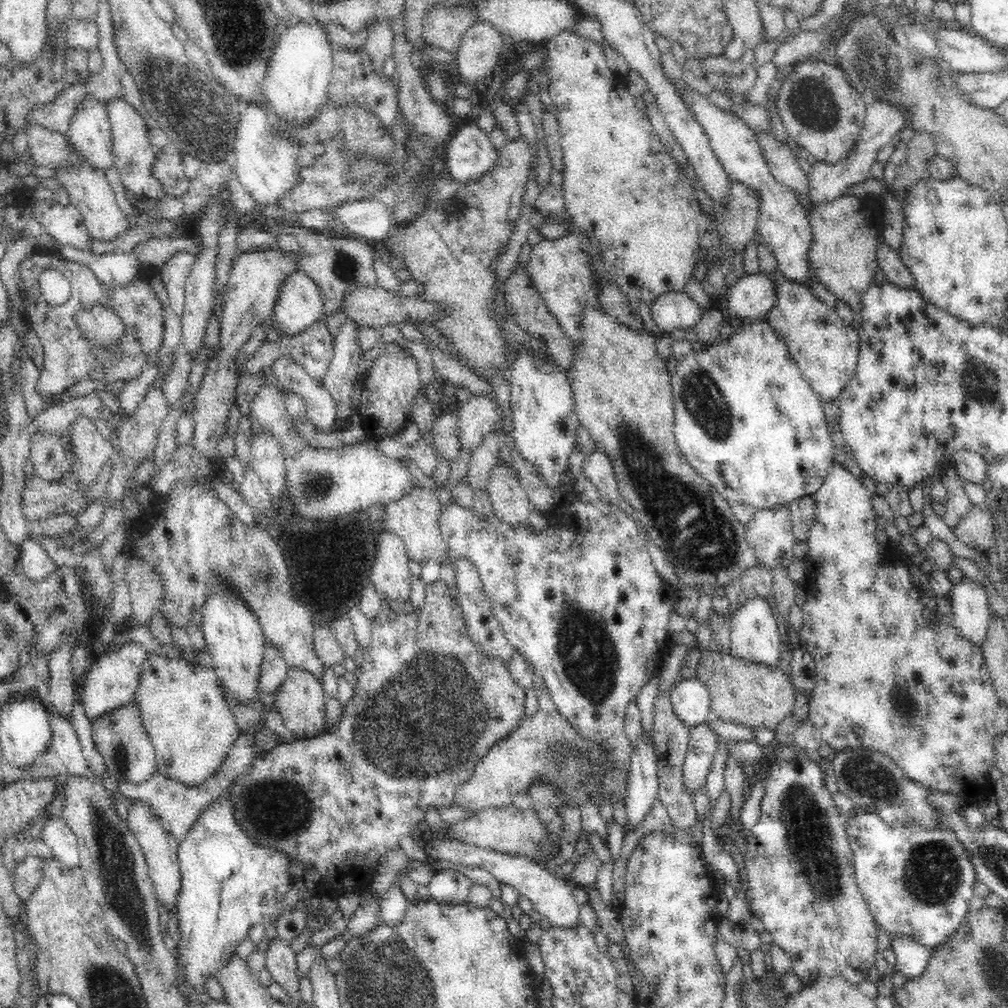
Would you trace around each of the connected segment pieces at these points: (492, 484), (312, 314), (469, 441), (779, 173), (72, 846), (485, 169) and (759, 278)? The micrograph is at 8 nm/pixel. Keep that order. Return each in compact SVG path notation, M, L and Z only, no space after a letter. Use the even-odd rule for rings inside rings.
M498 461L491 469L486 490L496 515L504 523L526 525L529 522L530 497L512 466Z
M292 271L281 286L273 319L281 334L291 336L326 318L323 292L304 272Z
M493 394L470 397L468 402L460 404L457 413L461 449L469 450L471 453L484 440L486 434L494 432L494 424L500 419L498 404Z
M756 132L772 176L796 196L809 198L809 175L800 169L796 155L771 132Z
M51 815L45 819L39 841L43 841L50 848L53 858L60 860L64 866L79 866L81 858L77 836L62 817Z
M475 119L467 126L457 125L439 152L453 179L461 183L488 174L499 159L499 152L492 147L490 136L478 127Z
M745 274L736 279L725 298L731 316L740 317L750 324L763 320L767 312L777 305L777 287L771 274Z

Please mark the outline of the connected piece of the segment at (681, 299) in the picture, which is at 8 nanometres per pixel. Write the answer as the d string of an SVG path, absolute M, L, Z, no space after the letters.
M665 292L650 304L651 318L662 331L668 333L687 329L702 320L705 308L700 308L685 293Z

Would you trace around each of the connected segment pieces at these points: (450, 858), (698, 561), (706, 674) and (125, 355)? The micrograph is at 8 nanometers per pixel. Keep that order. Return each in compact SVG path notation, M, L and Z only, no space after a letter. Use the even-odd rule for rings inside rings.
M437 836L430 838L427 851L432 858L452 865L465 864L469 867L484 868L484 870L491 872L496 880L517 888L519 894L529 898L532 901L533 908L549 921L551 927L574 929L578 928L578 924L581 923L578 915L580 905L576 903L573 891L568 886L568 881L556 878L553 871L540 867L528 857L502 854L456 839L439 838Z
M596 309L584 311L581 329L583 345L575 345L575 367L567 371L575 400L573 411L598 449L612 460L619 494L635 508L636 519L647 530L651 542L664 551L682 585L726 587L732 580L740 580L746 570L759 565L755 548L746 537L748 526L736 519L730 503L707 484L680 453L674 434L671 377L664 359L656 353L656 336L620 325Z
M710 649L703 653L696 674L694 678L710 689L711 714L720 721L775 731L783 720L794 716L798 690L793 685L793 678L788 678L778 666L749 663L731 654Z
M37 251L28 256L18 266L18 280L24 280L22 297L28 300L26 308L26 322L42 343L44 362L42 368L38 368L37 392L42 397L54 396L54 393L62 393L63 389L79 380L101 381L111 385L120 380L127 383L137 378L144 370L144 366L156 365L157 355L164 348L162 340L164 336L164 307L158 299L156 292L150 285L150 276L153 272L145 271L140 278L134 279L130 284L121 287L112 287L104 284L87 266L74 264L58 254L47 254ZM46 268L52 268L63 272L71 282L71 295L69 301L62 306L50 306L40 291L38 278ZM101 304L113 308L126 325L124 348L114 350L90 349L88 343L82 339L80 329L74 321L76 312L80 312L86 306Z

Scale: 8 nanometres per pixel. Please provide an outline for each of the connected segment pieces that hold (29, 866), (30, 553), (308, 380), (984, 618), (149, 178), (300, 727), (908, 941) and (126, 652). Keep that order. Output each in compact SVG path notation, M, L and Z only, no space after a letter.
M26 855L22 862L17 862L13 870L13 887L16 894L25 902L42 882L45 859Z
M39 537L32 540L26 538L20 546L20 558L26 576L34 581L43 581L56 570L56 564L38 541Z
M289 355L279 356L275 359L273 362L273 373L277 382L279 382L286 391L300 394L300 396L304 398L305 405L307 406L308 420L314 423L314 426L318 429L318 433L330 434L338 430L338 428L335 428L337 425L335 424L337 419L336 403L330 392L323 387L321 381L312 378L306 370L304 370L304 367L300 366Z
M963 576L952 590L953 625L973 645L983 645L990 624L994 604L988 599L985 588Z
M118 98L107 104L108 117L114 135L113 150L115 154L115 167L120 179L136 199L161 199L167 194L163 184L153 176L153 164L160 154L154 144L149 141L149 125L147 116L142 117L138 109L128 104L128 100Z
M289 667L286 680L274 694L274 719L285 730L294 732L298 741L318 738L325 733L326 695L322 688L323 681L311 672Z
M898 936L891 941L897 962L893 969L899 971L907 980L920 978L929 966L932 952L922 947L908 936Z
M131 641L124 643L113 653L103 651L97 655L91 669L86 673L84 685L81 690L81 702L85 708L85 714L91 719L98 718L112 709L133 700L139 689L141 670L148 655L156 655L148 652L140 643Z

